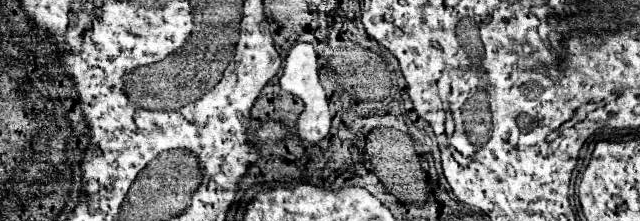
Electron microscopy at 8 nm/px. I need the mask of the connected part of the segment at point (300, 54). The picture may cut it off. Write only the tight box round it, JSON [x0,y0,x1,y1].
[279,42,331,142]

